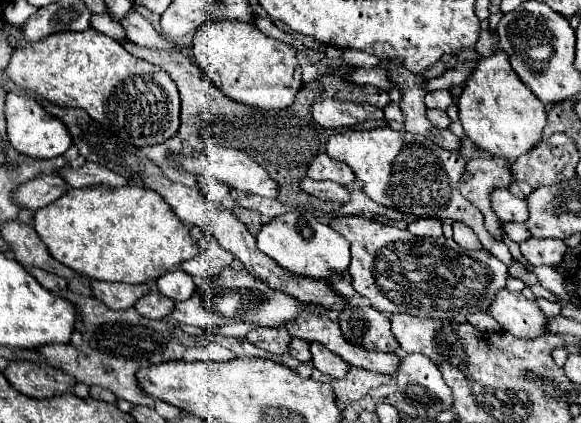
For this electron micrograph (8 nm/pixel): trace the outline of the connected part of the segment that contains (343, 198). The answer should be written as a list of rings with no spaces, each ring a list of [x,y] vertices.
[[[304,177],[300,181],[300,187],[302,191],[318,197],[318,199],[328,199],[328,201],[340,201],[340,203],[348,203],[350,201],[350,195],[348,191],[338,185],[338,183],[332,183],[332,181],[312,181],[308,177]]]

